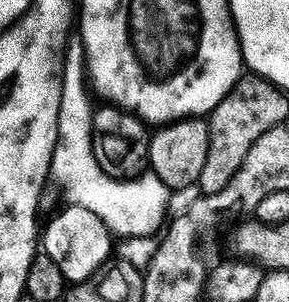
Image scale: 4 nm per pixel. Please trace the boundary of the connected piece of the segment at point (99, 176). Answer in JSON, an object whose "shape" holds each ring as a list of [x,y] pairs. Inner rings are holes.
{"shape":[[[71,38],[63,52],[62,87],[60,97],[59,116],[57,118],[57,139],[53,147],[52,161],[49,167],[48,180],[60,185],[62,201],[67,206],[88,209],[96,217],[100,217],[105,227],[117,238],[153,236],[161,230],[168,217],[168,201],[171,190],[152,173],[143,173],[136,180],[118,180],[110,178],[96,161],[92,149],[93,139],[93,106],[90,107],[90,98],[85,74],[85,51],[79,38]]]}

